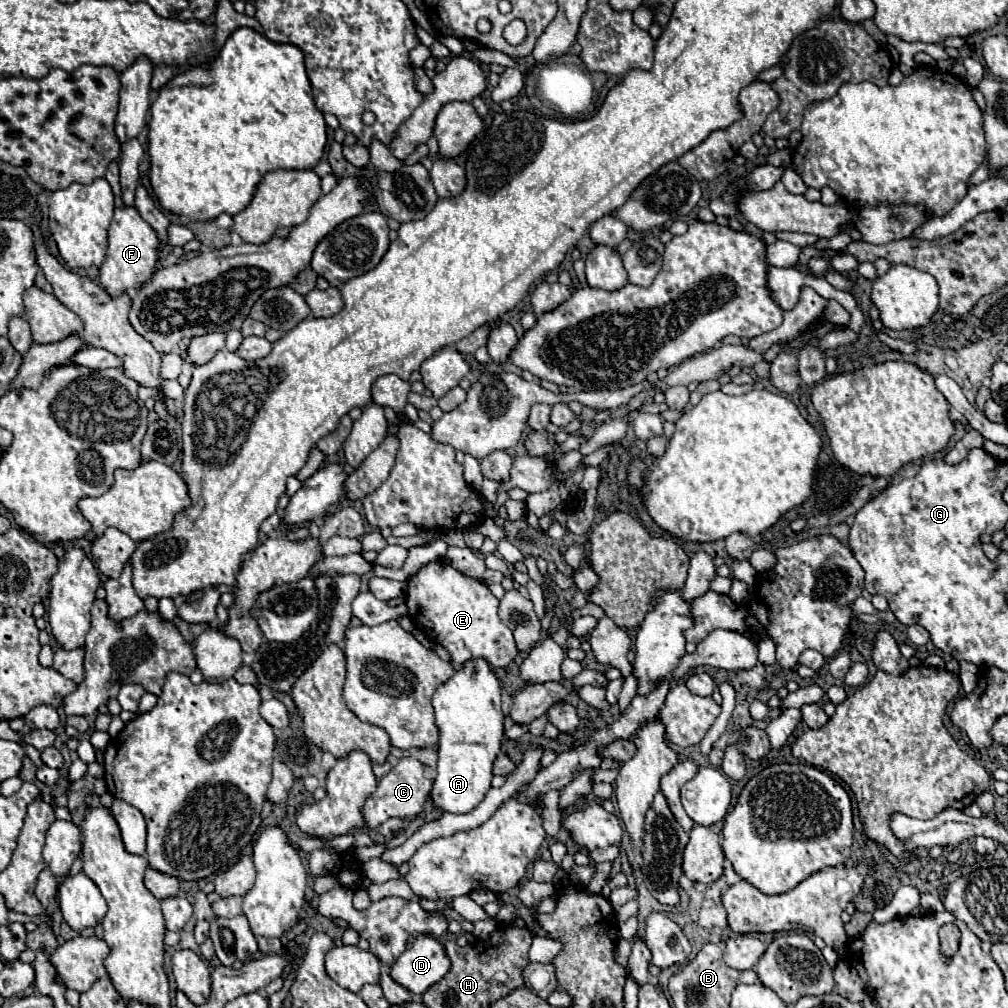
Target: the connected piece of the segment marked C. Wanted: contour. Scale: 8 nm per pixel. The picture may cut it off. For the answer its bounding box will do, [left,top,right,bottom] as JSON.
[363,758,433,828]

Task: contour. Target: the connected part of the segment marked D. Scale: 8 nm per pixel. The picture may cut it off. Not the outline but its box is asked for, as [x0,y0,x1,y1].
[391,936,449,994]

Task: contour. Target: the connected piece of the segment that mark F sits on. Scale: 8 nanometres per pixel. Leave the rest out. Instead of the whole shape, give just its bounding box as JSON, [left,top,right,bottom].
[99,206,157,298]

